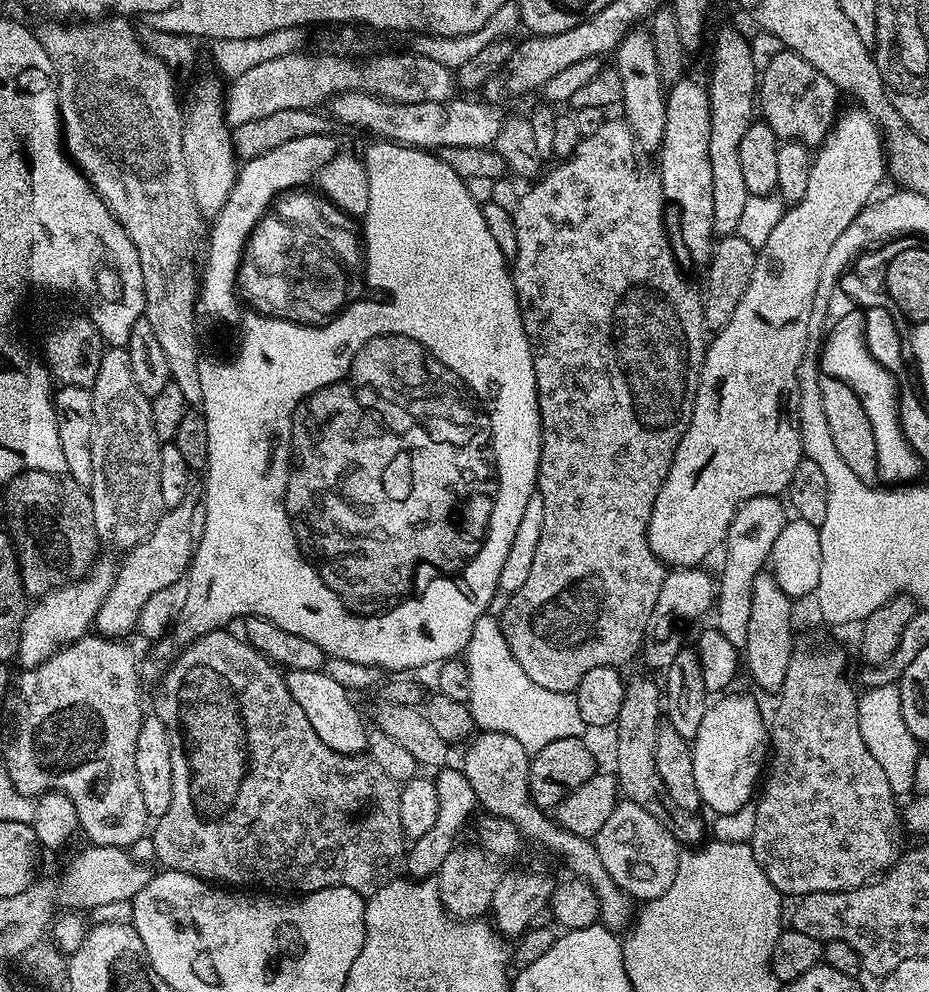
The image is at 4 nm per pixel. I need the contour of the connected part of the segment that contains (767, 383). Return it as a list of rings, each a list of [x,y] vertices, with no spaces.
[[[863,110],[855,111],[841,111],[839,113],[831,134],[825,138],[823,144],[815,153],[812,169],[810,170],[810,182],[806,186],[806,194],[802,196],[799,203],[783,213],[780,221],[771,231],[769,238],[766,239],[766,244],[759,248],[754,262],[754,274],[750,274],[750,286],[746,286],[746,294],[742,294],[742,302],[738,302],[738,307],[734,309],[730,322],[726,322],[726,326],[713,335],[716,336],[713,340],[711,337],[707,341],[704,362],[700,365],[700,381],[694,398],[690,426],[674,454],[672,465],[658,490],[658,498],[654,502],[654,510],[650,514],[650,526],[648,527],[650,550],[654,550],[654,554],[669,569],[695,568],[703,565],[705,563],[703,560],[719,544],[721,547],[727,541],[730,522],[736,512],[739,511],[741,504],[745,504],[748,500],[759,496],[779,497],[781,495],[780,491],[783,493],[789,487],[791,479],[794,478],[794,472],[798,470],[804,451],[800,441],[800,423],[798,422],[800,367],[806,350],[806,338],[810,330],[810,314],[814,306],[814,294],[818,288],[818,278],[822,276],[822,265],[826,262],[826,254],[830,254],[830,246],[834,246],[834,242],[838,242],[838,234],[842,234],[842,230],[846,230],[846,226],[850,224],[861,209],[868,207],[873,199],[872,191],[883,180],[886,180],[886,157],[884,155],[882,129],[867,112]]]

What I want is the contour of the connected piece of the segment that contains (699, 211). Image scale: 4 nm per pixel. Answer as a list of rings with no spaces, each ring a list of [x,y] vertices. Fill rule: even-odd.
[[[682,78],[666,92],[666,126],[658,149],[660,185],[665,201],[680,211],[680,240],[700,263],[707,265],[714,247],[714,174],[710,170],[710,102],[703,83]]]

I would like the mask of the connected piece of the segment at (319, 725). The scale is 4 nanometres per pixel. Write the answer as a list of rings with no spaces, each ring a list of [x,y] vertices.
[[[294,670],[284,676],[286,686],[290,690],[290,698],[302,706],[302,714],[306,714],[310,726],[314,726],[314,734],[330,746],[330,750],[341,752],[347,756],[357,755],[361,751],[362,742],[367,741],[369,729],[364,728],[364,720],[358,709],[352,705],[353,697],[338,682],[334,682],[327,671]]]

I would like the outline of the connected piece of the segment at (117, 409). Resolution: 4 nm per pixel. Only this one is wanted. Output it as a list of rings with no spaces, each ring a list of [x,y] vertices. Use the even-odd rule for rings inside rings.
[[[112,346],[102,358],[102,366],[98,366],[98,378],[90,390],[94,402],[94,426],[90,438],[90,462],[94,478],[90,495],[94,506],[94,526],[96,535],[105,545],[113,544],[116,548],[131,550],[155,530],[161,513],[165,511],[162,502],[160,446],[161,440],[154,434],[152,421],[152,402],[149,397],[138,390],[134,382],[134,374],[130,374],[130,358],[124,346]]]

